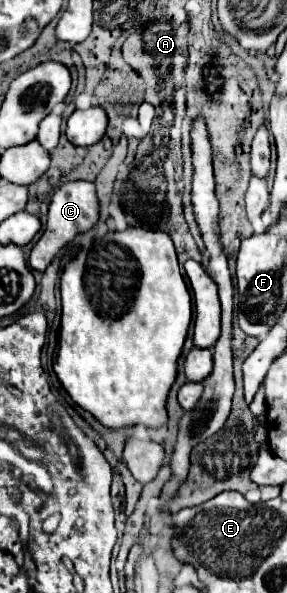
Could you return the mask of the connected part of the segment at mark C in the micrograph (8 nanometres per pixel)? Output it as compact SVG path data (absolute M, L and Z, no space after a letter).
M76 180L76 182L66 182L62 184L48 206L48 224L46 230L42 232L42 236L38 238L38 242L32 246L30 252L30 266L34 270L44 272L46 266L52 262L52 258L56 256L56 252L70 242L76 234L90 230L94 224L98 222L98 198L96 198L96 190L92 182L84 182L84 180Z

